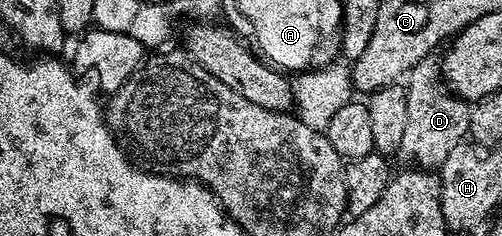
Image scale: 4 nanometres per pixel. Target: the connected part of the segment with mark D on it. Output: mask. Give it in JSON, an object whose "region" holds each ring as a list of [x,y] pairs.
{"region":[[[427,57],[419,61],[404,79],[408,122],[404,124],[400,155],[422,169],[441,167],[444,157],[448,157],[448,153],[452,153],[452,149],[470,134],[471,104],[451,92],[442,78],[441,66],[432,60]]]}

